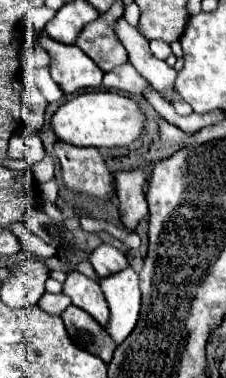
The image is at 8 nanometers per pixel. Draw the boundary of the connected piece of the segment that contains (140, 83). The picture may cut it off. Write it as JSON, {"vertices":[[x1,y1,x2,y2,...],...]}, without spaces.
{"vertices":[[128,62,128,64,120,64,118,68,106,72,104,74,104,86,108,90,120,90,120,92,128,92,128,94,144,94,144,90,150,84]]}

